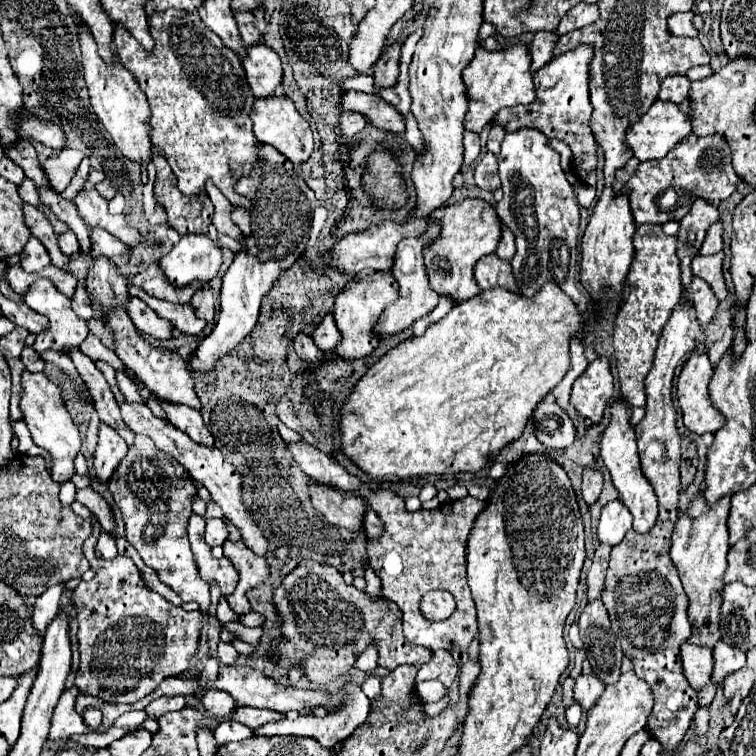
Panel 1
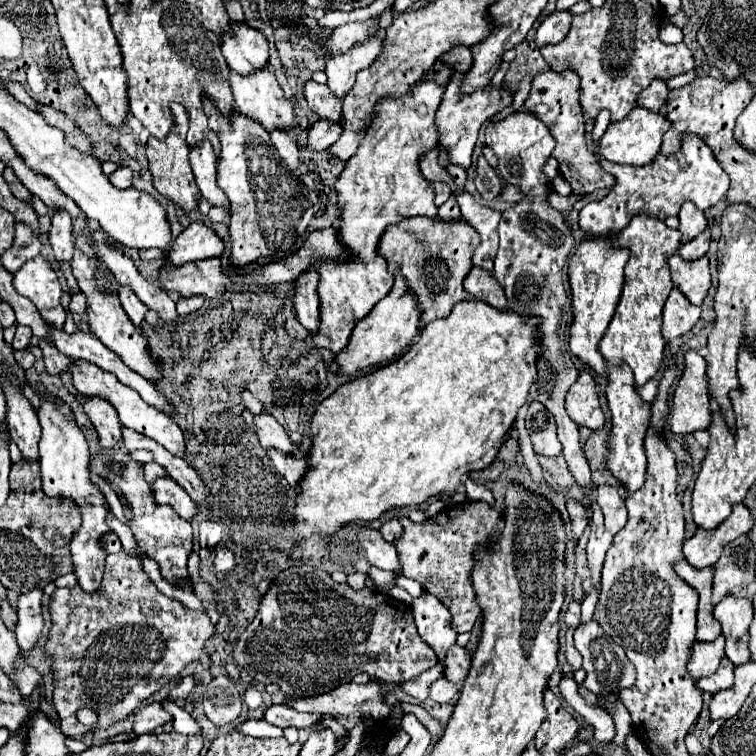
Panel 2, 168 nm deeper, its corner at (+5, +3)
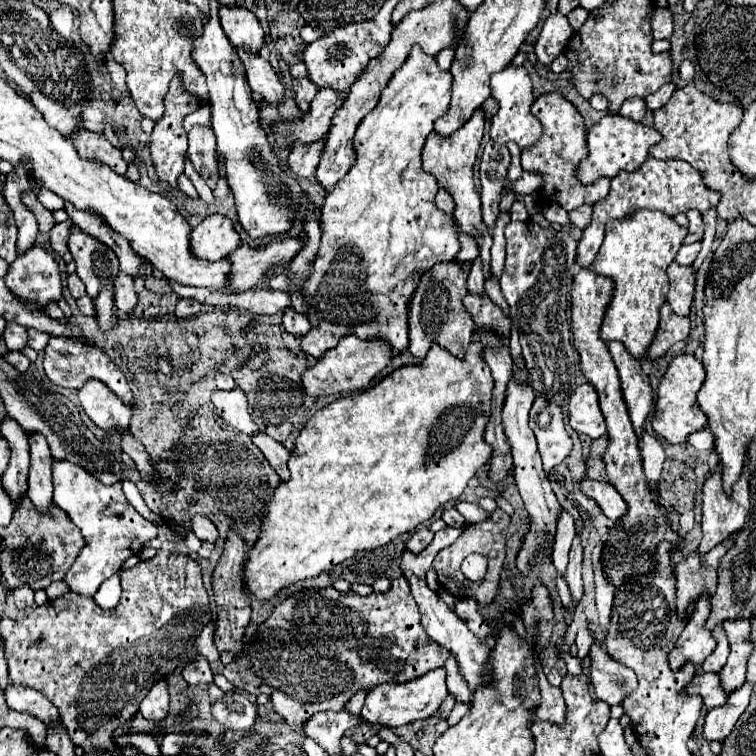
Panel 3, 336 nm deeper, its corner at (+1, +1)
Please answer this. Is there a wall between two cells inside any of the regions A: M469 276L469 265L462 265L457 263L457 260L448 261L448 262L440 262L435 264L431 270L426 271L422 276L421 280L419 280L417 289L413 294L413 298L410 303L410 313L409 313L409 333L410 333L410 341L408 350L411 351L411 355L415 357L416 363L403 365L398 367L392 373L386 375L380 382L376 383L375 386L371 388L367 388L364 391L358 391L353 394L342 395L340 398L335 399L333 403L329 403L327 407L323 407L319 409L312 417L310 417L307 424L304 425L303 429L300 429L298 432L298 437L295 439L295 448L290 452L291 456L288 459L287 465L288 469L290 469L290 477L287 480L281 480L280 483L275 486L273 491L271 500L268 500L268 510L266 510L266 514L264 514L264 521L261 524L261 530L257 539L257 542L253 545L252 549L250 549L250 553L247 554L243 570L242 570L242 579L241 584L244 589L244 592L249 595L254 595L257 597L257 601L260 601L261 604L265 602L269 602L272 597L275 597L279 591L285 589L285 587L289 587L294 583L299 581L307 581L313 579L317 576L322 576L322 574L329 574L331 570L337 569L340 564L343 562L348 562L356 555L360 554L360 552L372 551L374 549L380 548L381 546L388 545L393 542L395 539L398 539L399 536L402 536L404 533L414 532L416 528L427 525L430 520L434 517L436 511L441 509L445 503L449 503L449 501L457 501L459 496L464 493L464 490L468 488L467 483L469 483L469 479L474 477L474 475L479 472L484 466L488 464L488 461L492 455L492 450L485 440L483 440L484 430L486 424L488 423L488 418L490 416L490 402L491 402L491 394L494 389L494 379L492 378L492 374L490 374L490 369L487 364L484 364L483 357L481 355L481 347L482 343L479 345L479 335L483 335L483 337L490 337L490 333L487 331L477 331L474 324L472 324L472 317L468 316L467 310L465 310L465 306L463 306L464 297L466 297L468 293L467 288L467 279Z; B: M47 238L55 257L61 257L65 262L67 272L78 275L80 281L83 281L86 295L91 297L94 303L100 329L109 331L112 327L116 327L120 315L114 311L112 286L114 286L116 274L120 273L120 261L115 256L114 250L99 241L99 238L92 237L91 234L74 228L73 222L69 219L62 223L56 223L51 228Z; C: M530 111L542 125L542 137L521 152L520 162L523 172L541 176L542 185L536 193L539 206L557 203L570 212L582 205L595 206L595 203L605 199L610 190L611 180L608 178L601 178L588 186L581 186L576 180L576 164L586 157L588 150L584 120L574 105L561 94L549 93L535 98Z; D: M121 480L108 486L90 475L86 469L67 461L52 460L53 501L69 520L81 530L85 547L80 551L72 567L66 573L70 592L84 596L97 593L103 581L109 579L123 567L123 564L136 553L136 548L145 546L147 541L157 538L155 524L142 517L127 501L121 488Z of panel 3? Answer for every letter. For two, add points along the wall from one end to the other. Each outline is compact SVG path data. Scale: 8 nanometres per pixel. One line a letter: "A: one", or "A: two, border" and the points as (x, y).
A: two, border (476, 331), (471, 335), (462, 357), (452, 355), (435, 343), (423, 360), (416, 363)
B: two, border (73, 227), (67, 234), (66, 244), (76, 273)
C: one
D: one

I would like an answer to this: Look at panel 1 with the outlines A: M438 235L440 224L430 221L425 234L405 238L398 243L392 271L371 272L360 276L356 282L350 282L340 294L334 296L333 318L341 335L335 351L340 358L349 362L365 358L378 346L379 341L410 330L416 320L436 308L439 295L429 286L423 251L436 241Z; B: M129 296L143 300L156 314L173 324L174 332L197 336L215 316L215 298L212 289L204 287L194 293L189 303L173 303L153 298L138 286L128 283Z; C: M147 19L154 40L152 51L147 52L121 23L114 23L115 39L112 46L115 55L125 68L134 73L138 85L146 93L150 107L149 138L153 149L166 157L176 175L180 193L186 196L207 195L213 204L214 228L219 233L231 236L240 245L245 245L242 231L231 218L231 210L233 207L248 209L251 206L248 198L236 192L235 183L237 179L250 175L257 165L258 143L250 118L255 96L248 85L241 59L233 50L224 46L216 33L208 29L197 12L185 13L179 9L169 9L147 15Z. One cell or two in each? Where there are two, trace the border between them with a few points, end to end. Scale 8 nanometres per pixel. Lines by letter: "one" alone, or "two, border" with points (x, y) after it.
A: two, border (390, 271), (398, 293), (374, 325), (373, 334), (378, 341)
B: two, border (189, 302), (194, 312), (207, 322)
C: two, border (206, 194), (204, 184), (210, 180), (221, 191), (232, 207)

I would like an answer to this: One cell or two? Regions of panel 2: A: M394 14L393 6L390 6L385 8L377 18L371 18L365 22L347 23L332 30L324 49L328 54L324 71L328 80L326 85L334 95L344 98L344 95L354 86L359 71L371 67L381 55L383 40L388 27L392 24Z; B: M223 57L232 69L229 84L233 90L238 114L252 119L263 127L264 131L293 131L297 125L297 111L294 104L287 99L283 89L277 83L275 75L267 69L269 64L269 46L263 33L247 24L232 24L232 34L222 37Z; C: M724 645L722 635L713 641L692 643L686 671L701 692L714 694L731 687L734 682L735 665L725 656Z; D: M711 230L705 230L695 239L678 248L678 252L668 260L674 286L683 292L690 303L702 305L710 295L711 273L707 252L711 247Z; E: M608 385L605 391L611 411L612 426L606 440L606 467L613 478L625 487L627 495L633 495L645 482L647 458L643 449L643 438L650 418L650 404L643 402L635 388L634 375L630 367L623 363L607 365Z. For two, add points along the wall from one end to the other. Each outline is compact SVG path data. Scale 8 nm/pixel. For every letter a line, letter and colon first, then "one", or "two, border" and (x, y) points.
A: two, border (376, 18), (377, 29), (363, 41), (354, 42), (346, 50), (328, 56)
B: two, border (266, 68), (245, 77), (234, 71), (232, 72)
C: two, border (724, 655), (711, 674), (701, 677), (696, 682)
D: two, border (678, 251), (683, 258), (688, 260), (706, 254)
E: one

